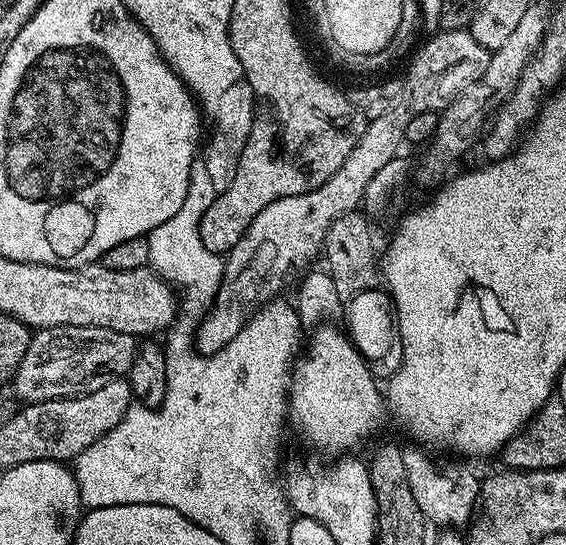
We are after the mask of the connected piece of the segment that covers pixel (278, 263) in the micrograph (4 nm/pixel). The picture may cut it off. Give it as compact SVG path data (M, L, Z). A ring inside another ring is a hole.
M436 30L434 34L419 52L416 50L410 56L412 59L403 79L403 92L393 110L364 126L361 141L357 141L353 153L345 157L345 165L341 165L341 169L337 169L337 173L333 173L325 185L309 193L281 197L265 205L265 209L253 217L241 241L237 241L235 248L227 252L223 265L223 286L193 336L194 350L200 356L215 357L222 352L219 351L222 347L230 348L237 333L241 333L251 318L252 309L270 303L282 292L279 290L294 267L305 266L315 254L318 256L324 250L330 226L343 214L354 212L363 203L363 193L369 181L373 181L374 174L400 154L399 143L404 142L403 130L413 116L430 111L441 113L485 73L492 52L477 45L470 30Z

